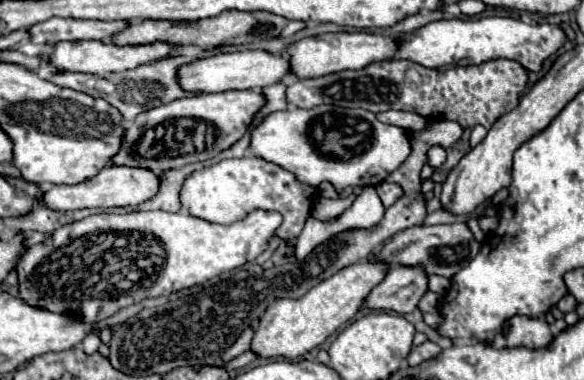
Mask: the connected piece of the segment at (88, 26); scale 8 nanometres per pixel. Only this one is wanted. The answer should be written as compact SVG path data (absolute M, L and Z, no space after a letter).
M53 17L49 21L31 25L29 37L31 43L57 43L57 41L77 41L77 39L111 39L115 33L127 27L125 21L81 21L81 19L61 19Z

